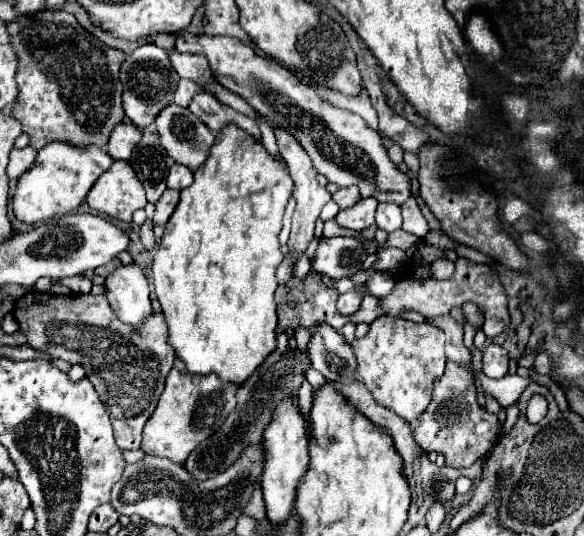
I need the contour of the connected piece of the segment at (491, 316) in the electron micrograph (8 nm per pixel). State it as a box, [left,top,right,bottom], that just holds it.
[383,258,509,338]

